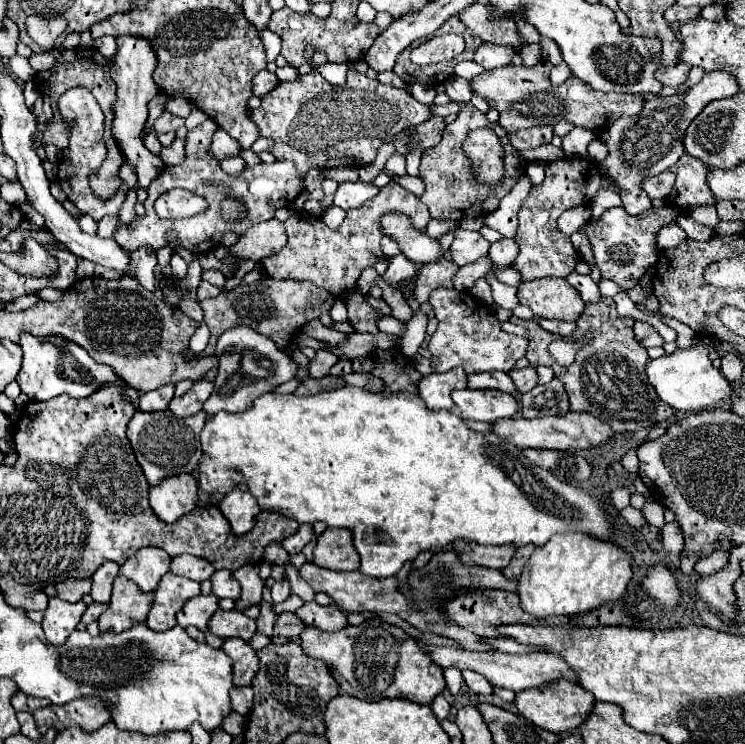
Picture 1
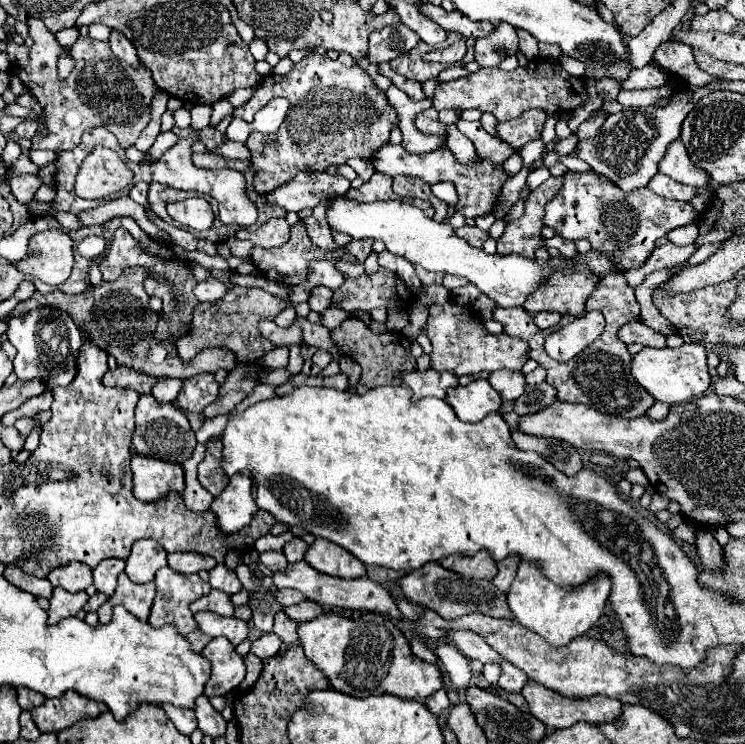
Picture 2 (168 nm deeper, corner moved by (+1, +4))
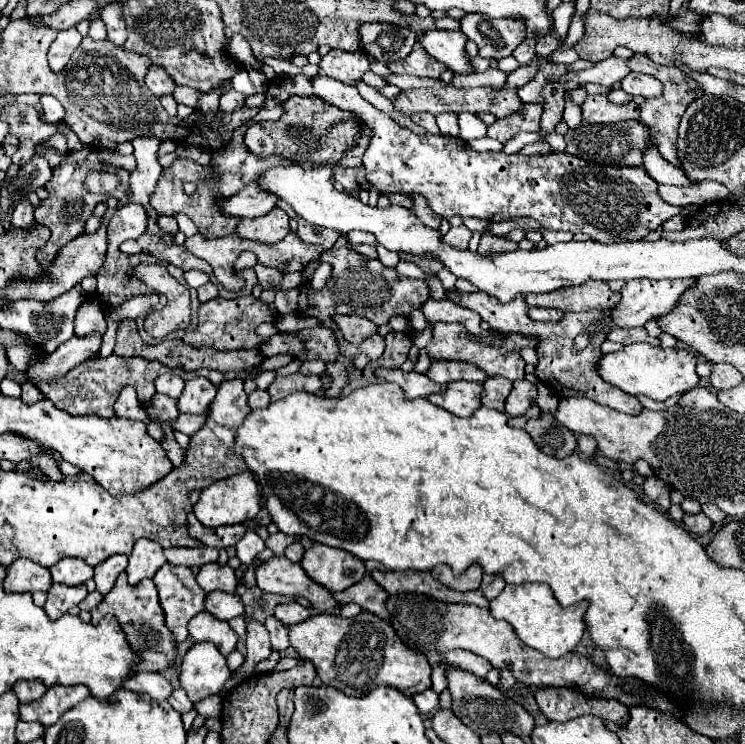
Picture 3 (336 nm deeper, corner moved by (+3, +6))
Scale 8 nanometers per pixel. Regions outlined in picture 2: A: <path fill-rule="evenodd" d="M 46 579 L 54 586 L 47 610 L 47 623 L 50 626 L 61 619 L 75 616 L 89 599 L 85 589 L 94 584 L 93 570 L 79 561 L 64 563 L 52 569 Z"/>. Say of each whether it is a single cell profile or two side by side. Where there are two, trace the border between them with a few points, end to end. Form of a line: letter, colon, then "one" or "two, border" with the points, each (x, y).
A: two, border (54, 586), (57, 585), (71, 592), (84, 590)

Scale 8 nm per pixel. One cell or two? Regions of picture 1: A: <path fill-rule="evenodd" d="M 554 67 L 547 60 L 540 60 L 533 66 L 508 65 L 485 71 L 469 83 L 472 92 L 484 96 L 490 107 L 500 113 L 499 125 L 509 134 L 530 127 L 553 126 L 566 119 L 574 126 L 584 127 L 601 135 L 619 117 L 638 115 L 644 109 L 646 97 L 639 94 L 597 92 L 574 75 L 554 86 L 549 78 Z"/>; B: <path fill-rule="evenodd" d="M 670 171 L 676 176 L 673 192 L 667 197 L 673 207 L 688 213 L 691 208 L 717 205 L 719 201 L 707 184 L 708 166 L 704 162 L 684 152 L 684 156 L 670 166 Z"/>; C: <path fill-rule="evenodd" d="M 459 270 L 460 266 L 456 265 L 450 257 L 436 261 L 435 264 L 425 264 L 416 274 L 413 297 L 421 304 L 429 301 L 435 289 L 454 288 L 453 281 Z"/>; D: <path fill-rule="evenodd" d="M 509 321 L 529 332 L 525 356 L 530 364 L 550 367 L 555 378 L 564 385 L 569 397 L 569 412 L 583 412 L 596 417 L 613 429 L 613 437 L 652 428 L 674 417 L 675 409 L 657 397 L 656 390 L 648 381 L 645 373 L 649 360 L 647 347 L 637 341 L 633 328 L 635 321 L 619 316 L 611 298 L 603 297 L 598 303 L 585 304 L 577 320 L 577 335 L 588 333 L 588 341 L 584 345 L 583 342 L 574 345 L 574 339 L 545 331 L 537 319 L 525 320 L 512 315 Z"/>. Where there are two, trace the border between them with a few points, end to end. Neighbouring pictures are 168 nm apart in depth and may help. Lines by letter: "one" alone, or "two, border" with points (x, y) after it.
A: one
B: one
C: one
D: two, border (561, 338), (554, 340), (548, 346), (548, 350), (563, 365), (573, 361), (580, 345)

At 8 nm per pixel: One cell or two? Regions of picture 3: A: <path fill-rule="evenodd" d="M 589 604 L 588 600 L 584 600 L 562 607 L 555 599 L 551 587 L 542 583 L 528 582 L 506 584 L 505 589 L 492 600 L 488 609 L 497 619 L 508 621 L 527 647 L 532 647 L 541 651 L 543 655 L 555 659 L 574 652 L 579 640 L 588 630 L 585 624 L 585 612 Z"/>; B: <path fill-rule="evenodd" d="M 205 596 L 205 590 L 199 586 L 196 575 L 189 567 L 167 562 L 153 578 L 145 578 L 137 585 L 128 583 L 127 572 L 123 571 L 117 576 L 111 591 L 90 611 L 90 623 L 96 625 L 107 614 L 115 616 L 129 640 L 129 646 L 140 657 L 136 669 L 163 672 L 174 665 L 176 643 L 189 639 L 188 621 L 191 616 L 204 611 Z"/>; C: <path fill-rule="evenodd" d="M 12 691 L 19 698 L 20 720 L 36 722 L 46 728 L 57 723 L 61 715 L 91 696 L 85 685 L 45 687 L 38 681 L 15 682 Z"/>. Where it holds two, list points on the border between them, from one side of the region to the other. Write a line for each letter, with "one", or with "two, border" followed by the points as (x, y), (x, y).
A: one
B: two, border (152, 578), (156, 586), (158, 603), (161, 607), (164, 624), (171, 639), (176, 642)
C: two, border (47, 688), (35, 701), (20, 704)

